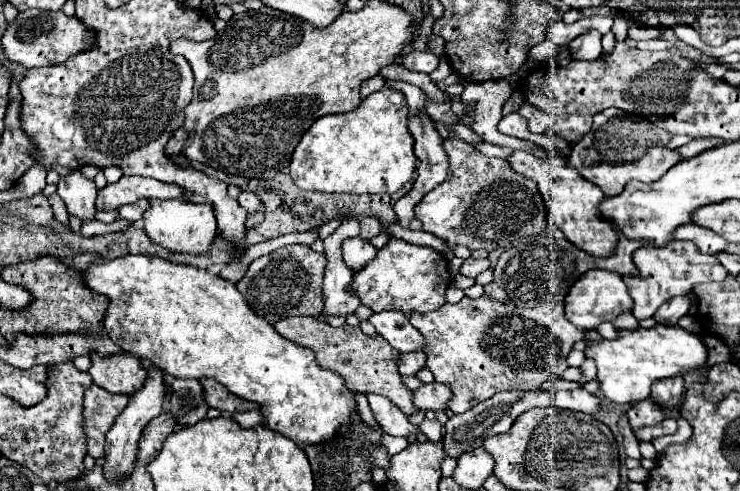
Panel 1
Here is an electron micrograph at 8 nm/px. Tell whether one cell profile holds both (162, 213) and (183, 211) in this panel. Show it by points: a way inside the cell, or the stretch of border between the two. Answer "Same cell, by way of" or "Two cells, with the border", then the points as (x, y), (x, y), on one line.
Same cell, by way of (173, 214)

